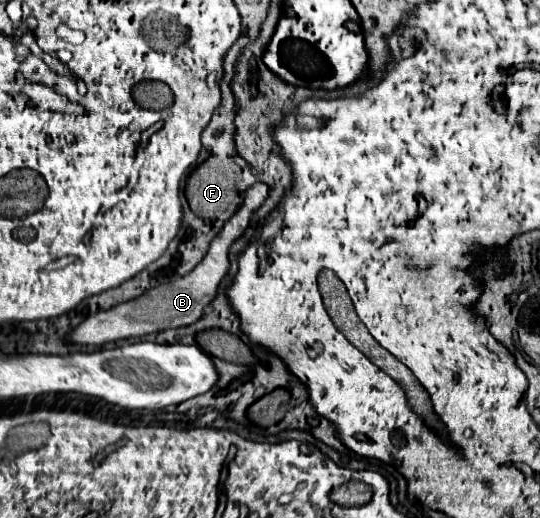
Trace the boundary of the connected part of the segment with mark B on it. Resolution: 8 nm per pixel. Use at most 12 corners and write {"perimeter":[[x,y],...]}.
{"perimeter":[[259,182],[189,276],[89,316],[69,342],[101,346],[197,322],[229,248],[267,200]]}

